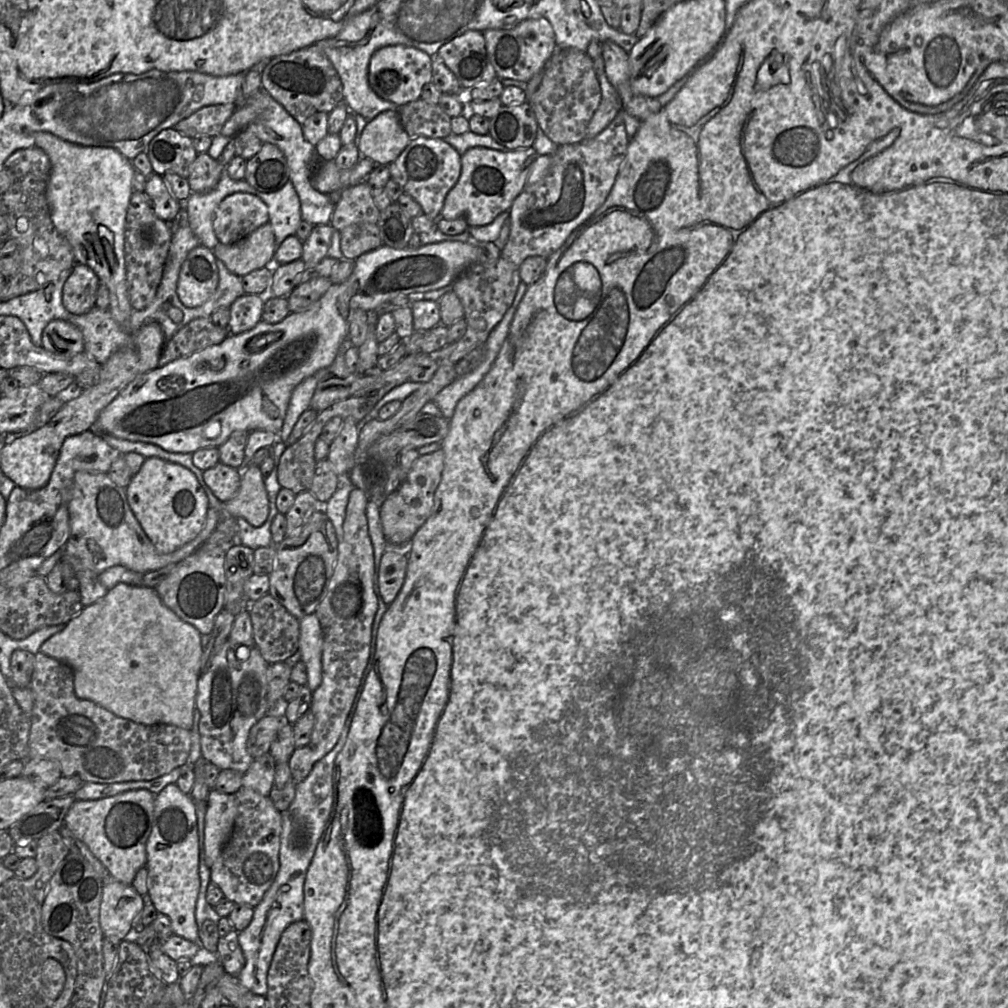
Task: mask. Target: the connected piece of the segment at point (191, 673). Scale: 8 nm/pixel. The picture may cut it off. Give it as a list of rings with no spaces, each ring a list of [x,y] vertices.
[[[125,583],[117,584],[108,590],[102,599],[83,607],[61,632],[51,636],[41,645],[40,652],[71,667],[74,673],[74,688],[78,696],[96,701],[118,717],[143,725],[174,725],[187,730],[190,730],[193,726],[198,680],[202,675],[201,656],[203,648],[201,634],[194,626],[183,621],[165,606],[154,588]]]

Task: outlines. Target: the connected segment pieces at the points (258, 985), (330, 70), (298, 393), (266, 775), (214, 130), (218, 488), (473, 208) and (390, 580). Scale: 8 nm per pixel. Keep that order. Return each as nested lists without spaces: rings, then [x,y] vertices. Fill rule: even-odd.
[[[355,696],[340,737],[323,759],[318,761],[308,777],[296,785],[296,796],[288,810],[282,813],[282,834],[279,853],[280,869],[261,903],[254,908],[250,925],[239,932],[238,940],[246,959],[246,965],[238,979],[239,985],[255,997],[269,1002],[269,976],[278,951],[290,927],[305,921],[304,884],[316,848],[323,837],[334,804],[334,767],[342,751],[361,697]]]
[[[316,46],[276,56],[262,64],[262,86],[298,123],[317,112],[331,112],[344,102],[341,78],[328,57]]]
[[[314,376],[308,377],[293,390],[286,416],[278,440],[286,442],[292,429],[303,412],[310,408],[310,402],[316,389]]]
[[[270,752],[254,758],[242,776],[242,787],[268,797],[274,785],[275,768],[276,763]]]
[[[235,104],[210,105],[203,107],[177,123],[175,128],[192,139],[196,135],[219,136],[226,121],[235,112]]]
[[[219,462],[203,471],[203,479],[214,496],[223,503],[232,499],[240,487],[241,470]]]
[[[473,147],[461,156],[461,174],[447,193],[440,216],[446,220],[464,219],[469,227],[485,226],[508,211],[522,192],[538,154],[532,147],[499,152],[486,147]]]
[[[385,551],[378,570],[378,586],[385,605],[389,606],[397,597],[405,580],[407,555]]]

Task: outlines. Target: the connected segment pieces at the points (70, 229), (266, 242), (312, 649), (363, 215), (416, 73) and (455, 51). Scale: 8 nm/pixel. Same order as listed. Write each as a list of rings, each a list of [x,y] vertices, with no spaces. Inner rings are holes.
[[[38,132],[34,134],[35,146],[41,148],[49,157],[51,169],[49,179],[46,188],[46,200],[49,206],[49,212],[51,220],[57,229],[57,231],[68,241],[73,253],[75,262],[83,264],[91,268],[97,277],[99,278],[100,284],[104,284],[109,291],[109,312],[112,318],[123,327],[123,330],[128,331],[128,324],[130,321],[130,315],[133,310],[127,290],[126,282],[126,269],[125,269],[125,254],[124,254],[124,233],[125,233],[125,220],[130,197],[132,195],[132,178],[134,174],[134,168],[132,162],[124,157],[119,151],[110,147],[88,147],[78,144],[71,143],[63,140],[48,132]]]
[[[268,222],[233,244],[219,242],[212,251],[216,259],[221,260],[231,273],[239,277],[263,267],[271,270],[270,261],[275,254],[273,228]]]
[[[316,614],[299,621],[299,653],[307,672],[307,687],[313,693],[322,682],[323,633]]]
[[[367,181],[344,189],[334,207],[330,224],[337,231],[360,222],[377,224],[380,211],[373,201],[372,189]]]
[[[402,44],[382,47],[371,56],[368,79],[380,98],[398,106],[404,105],[419,99],[424,85],[432,82],[432,57],[418,48]]]
[[[470,30],[441,46],[437,55],[453,72],[463,89],[488,83],[497,77],[488,58],[483,32]]]

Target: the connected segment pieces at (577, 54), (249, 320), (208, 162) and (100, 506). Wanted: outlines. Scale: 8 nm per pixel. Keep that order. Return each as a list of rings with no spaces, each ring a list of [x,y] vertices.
[[[575,48],[556,49],[547,62],[542,81],[529,98],[543,133],[557,145],[578,143],[586,138],[586,129],[602,99],[593,59]]]
[[[244,294],[229,307],[230,334],[238,335],[254,328],[262,320],[264,295]]]
[[[206,153],[198,154],[190,166],[188,182],[192,193],[206,193],[214,189],[221,177],[223,167]]]
[[[88,471],[75,473],[68,510],[68,544],[73,546],[74,553],[84,565],[97,575],[117,565],[143,574],[169,564],[177,564],[195,552],[210,537],[220,521],[219,514],[209,507],[204,527],[192,541],[172,553],[159,553],[131,511],[125,489],[116,485],[107,473]]]

